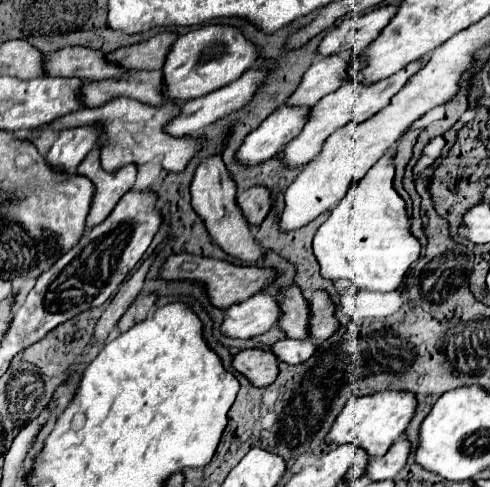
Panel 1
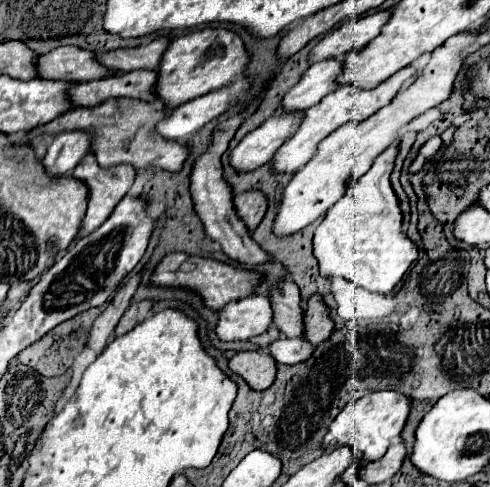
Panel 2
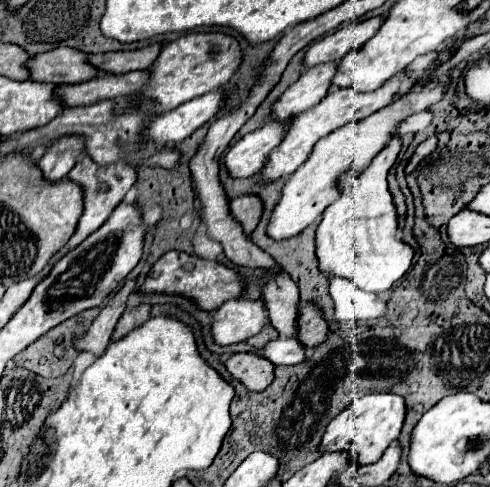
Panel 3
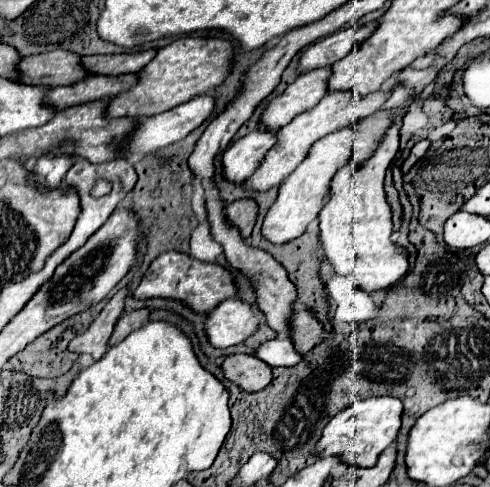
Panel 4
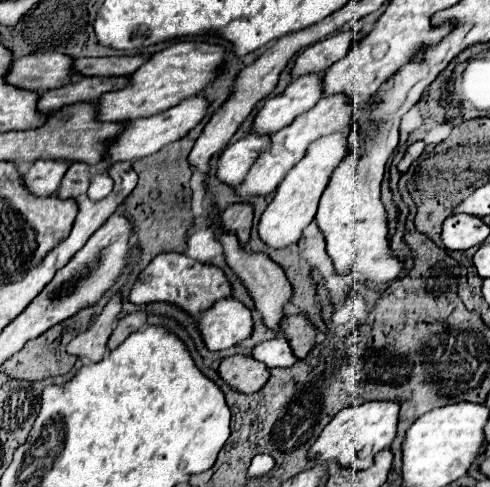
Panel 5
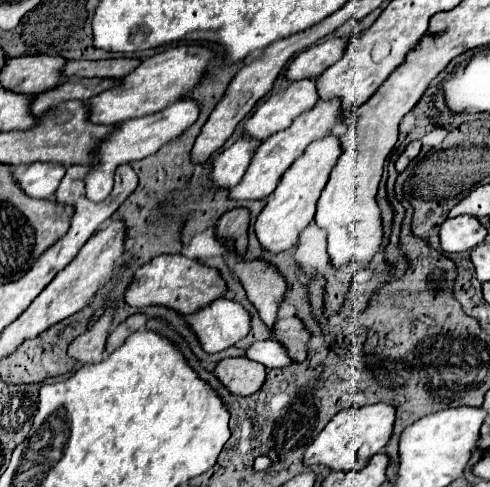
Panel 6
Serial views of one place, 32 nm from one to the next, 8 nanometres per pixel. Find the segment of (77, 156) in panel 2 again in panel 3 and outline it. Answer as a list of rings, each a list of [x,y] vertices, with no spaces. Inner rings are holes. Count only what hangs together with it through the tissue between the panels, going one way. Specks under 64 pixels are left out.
[[[70,136],[70,140],[56,140],[56,144],[48,148],[36,166],[40,168],[44,180],[60,182],[72,170],[78,156],[82,156],[82,142]]]

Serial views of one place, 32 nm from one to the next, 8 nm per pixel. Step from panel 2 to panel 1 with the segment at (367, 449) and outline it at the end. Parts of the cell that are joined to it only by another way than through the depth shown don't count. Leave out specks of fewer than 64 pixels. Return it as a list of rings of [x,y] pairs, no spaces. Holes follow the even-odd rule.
[[[382,390],[368,396],[360,396],[350,400],[344,410],[334,420],[326,444],[328,446],[340,446],[340,444],[352,444],[360,450],[364,450],[370,458],[384,456],[384,452],[390,448],[390,444],[400,438],[410,424],[416,410],[416,396],[396,390]]]

